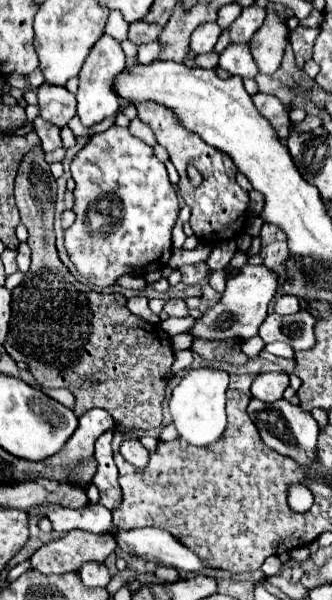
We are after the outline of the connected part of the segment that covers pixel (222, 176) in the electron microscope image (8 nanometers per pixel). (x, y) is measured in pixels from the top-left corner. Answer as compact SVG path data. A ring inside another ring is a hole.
M136 103L136 111L138 111L138 119L154 131L156 141L168 151L170 161L174 163L174 167L180 175L178 189L180 189L180 195L184 197L186 205L192 209L190 223L192 223L194 235L202 241L228 239L228 237L238 235L244 227L244 221L246 221L248 191L244 191L236 183L238 169L232 163L232 157L228 157L222 151L216 151L214 147L204 143L198 135L184 131L184 127L180 127L168 111L164 111L162 107L156 107L154 103ZM188 165L194 165L202 175L202 183L198 187L194 187L188 179L188 173L186 173Z

